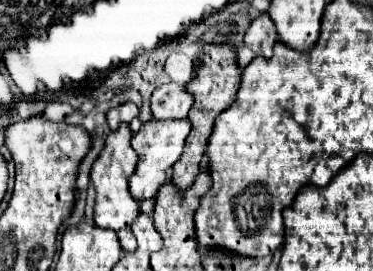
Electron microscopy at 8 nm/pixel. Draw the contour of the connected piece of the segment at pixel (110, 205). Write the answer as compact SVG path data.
M121 125L117 131L111 131L101 155L97 157L97 161L93 163L93 169L91 169L91 181L95 187L95 215L93 215L95 225L113 229L121 241L123 251L135 251L135 247L137 247L131 225L133 225L135 217L139 215L139 203L131 197L131 193L127 189L127 177L133 173L133 169L137 165L137 153L131 149L129 141L131 141L129 125Z

